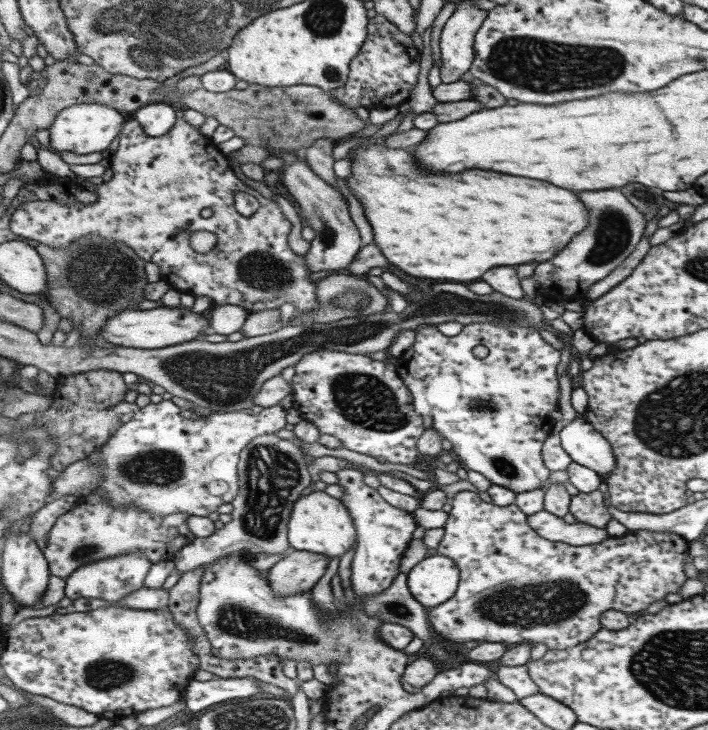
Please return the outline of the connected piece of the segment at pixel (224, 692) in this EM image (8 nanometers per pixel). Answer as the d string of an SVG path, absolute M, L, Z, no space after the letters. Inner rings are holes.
M254 677L213 678L208 681L190 680L184 690L186 712L206 710L218 702L248 698L260 694L262 687Z

